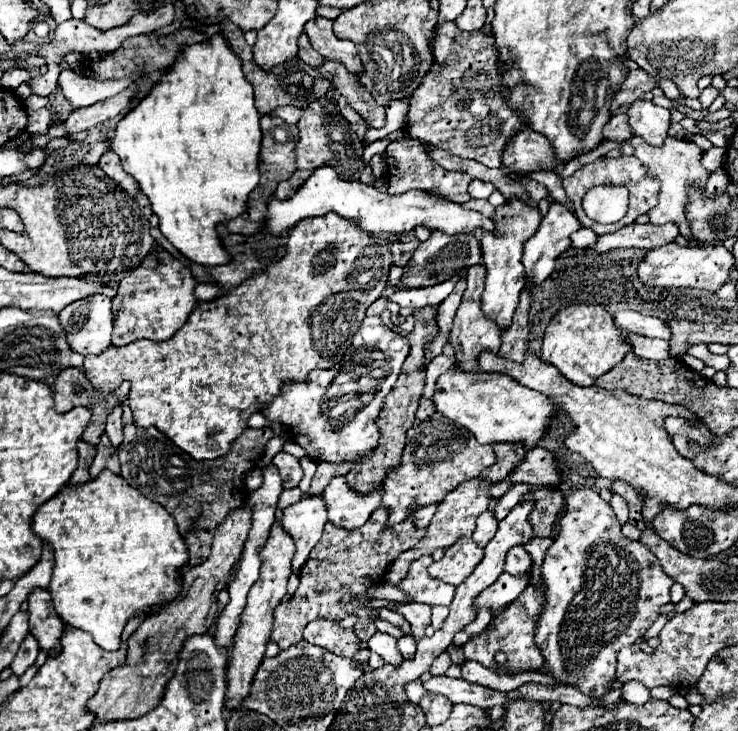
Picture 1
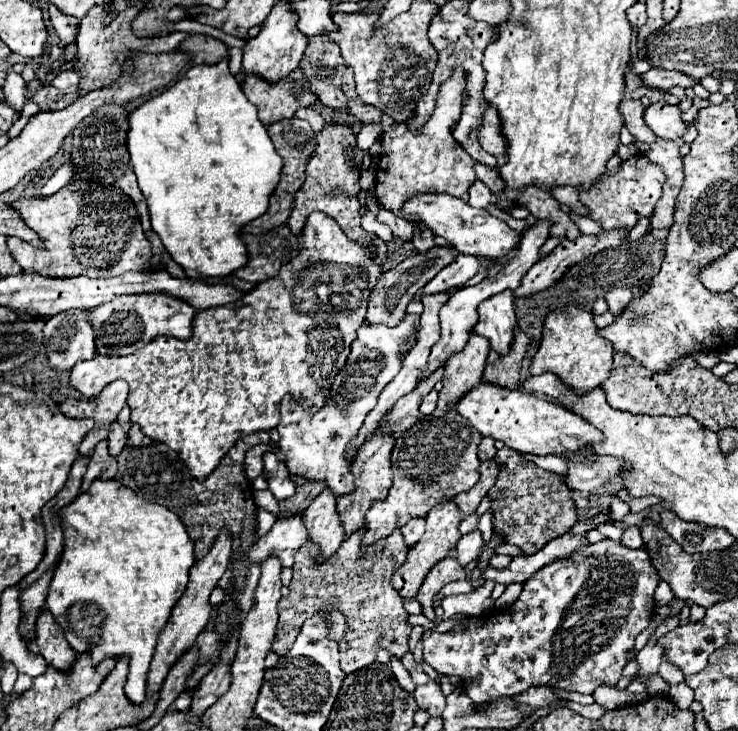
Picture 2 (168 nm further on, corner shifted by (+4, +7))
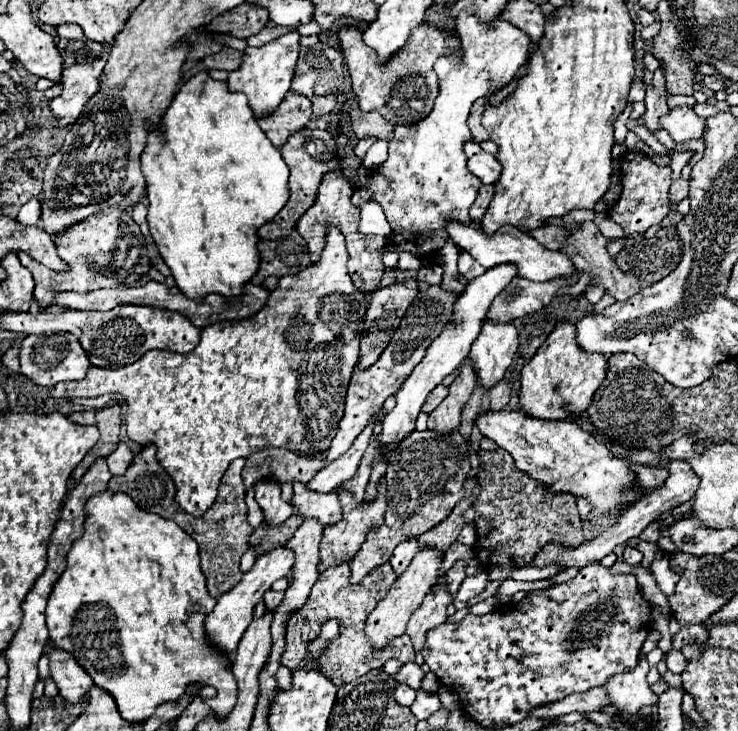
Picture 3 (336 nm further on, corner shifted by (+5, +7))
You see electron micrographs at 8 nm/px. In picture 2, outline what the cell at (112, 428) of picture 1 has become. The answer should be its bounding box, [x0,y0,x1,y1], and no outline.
[108,421,126,457]

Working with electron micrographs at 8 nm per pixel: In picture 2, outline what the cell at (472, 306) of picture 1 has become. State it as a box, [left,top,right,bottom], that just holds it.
[438,333,490,409]

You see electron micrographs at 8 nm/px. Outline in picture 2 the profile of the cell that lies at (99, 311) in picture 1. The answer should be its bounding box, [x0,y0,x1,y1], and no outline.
[42,311,96,371]

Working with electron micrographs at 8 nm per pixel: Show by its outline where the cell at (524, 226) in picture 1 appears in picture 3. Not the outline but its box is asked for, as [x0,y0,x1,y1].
[469,319,517,387]

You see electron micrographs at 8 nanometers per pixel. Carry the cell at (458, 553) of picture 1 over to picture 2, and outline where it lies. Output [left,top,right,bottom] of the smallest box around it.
[416,557,468,621]

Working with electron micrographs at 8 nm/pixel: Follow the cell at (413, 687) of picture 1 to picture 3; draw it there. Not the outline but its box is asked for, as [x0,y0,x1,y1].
[395,685,415,707]

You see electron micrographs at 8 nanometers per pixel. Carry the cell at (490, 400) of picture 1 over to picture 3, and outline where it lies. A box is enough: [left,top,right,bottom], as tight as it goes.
[475,409,641,513]

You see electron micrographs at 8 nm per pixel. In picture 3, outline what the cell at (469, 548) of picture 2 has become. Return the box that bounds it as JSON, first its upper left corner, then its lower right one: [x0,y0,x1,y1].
[447,559,467,595]

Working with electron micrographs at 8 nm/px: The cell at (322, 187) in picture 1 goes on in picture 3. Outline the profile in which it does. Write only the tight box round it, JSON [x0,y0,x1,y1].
[445,219,575,281]

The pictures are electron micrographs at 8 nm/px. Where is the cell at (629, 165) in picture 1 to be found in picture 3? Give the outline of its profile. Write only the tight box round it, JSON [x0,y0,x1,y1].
[609,153,671,237]

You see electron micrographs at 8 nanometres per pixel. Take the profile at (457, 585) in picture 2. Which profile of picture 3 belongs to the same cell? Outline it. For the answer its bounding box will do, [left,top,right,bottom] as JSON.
[455,571,487,603]

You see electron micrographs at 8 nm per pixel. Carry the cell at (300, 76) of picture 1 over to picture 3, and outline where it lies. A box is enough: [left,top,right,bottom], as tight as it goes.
[257,91,313,147]

